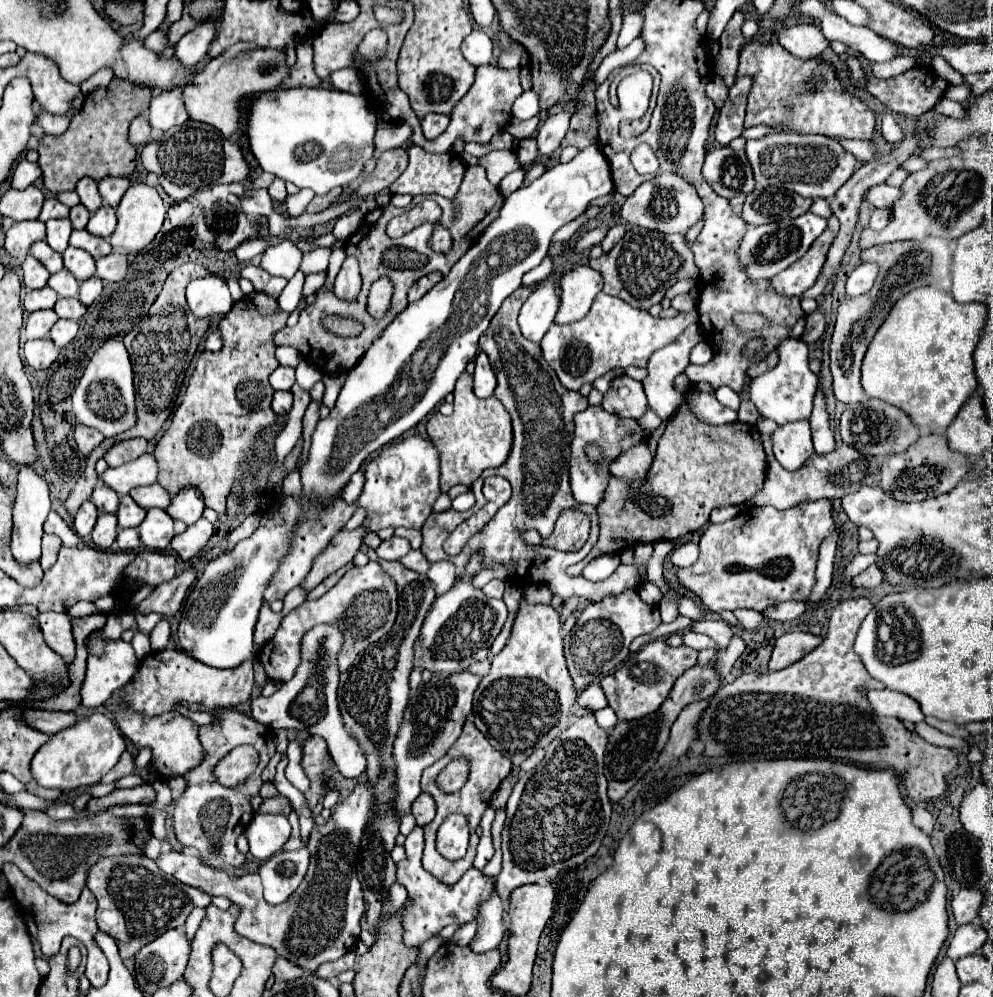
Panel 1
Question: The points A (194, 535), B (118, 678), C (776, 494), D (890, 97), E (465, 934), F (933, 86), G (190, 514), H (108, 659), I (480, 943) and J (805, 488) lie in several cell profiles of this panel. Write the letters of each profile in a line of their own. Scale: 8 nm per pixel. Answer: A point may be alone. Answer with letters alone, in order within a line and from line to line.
A
B H
C J
D F
E
G
I

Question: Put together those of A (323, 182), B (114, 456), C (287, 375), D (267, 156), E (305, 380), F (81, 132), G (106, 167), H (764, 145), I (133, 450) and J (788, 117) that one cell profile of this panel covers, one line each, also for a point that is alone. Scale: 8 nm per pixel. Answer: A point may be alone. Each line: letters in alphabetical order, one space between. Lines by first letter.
A D
B I
C
E
F G
H
J

